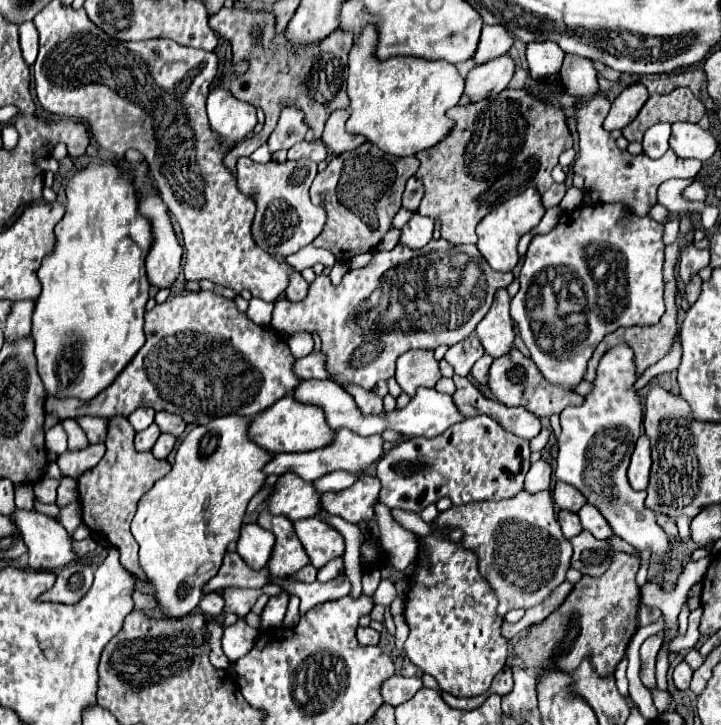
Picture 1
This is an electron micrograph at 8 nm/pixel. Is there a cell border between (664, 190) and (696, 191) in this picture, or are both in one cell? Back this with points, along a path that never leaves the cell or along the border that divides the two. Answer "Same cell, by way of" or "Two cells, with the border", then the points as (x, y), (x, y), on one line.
Two cells, with the border (694, 181), (683, 191), (683, 197), (685, 198), (685, 200), (689, 201), (707, 202)

